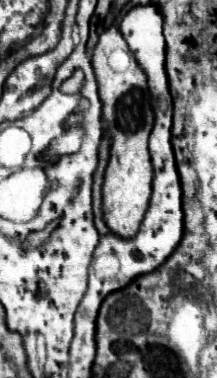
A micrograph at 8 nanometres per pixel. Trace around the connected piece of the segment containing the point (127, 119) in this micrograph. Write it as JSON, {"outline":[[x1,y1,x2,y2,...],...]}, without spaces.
{"outline":[[118,24,108,28,94,52,92,52,92,68,96,72,100,102,102,102,102,118,108,128,110,144,110,160,104,172,102,186,102,212,104,222,116,236,132,238,136,236,144,212,148,208,148,200,152,194,152,162,148,154,148,136,154,124,154,112,150,104,150,94,146,86,146,74,136,64,132,52,128,50]]}

